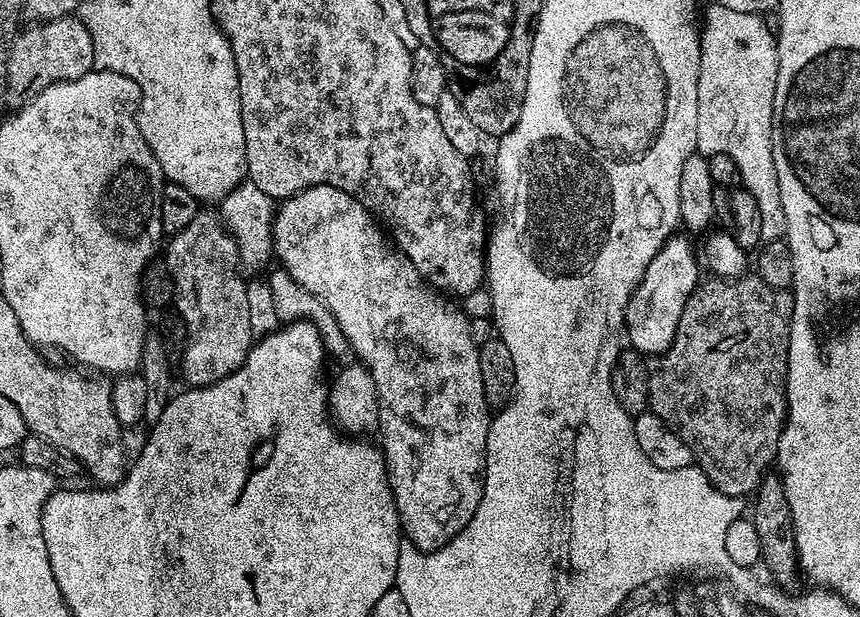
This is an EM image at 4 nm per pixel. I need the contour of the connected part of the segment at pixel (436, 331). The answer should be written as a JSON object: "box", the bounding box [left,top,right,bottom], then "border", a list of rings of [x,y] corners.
{"box":[272,186,490,552],"border":[[[314,186],[313,188],[303,188],[298,194],[288,197],[287,200],[283,201],[279,205],[278,211],[275,213],[274,219],[272,221],[272,247],[274,249],[275,259],[281,260],[283,271],[290,274],[290,278],[294,278],[294,282],[298,282],[298,286],[302,286],[306,290],[310,290],[321,300],[324,305],[330,310],[330,314],[334,314],[334,318],[338,322],[338,326],[342,330],[342,334],[346,334],[346,338],[350,342],[355,359],[359,363],[363,364],[367,368],[368,372],[374,378],[374,386],[376,387],[376,397],[380,400],[380,423],[378,425],[378,439],[379,447],[384,453],[384,469],[388,471],[388,485],[392,488],[392,497],[396,503],[396,509],[400,515],[400,526],[403,535],[407,537],[411,543],[415,544],[421,552],[436,552],[443,546],[443,544],[449,544],[458,535],[461,530],[465,528],[470,522],[470,518],[474,514],[474,510],[478,510],[478,502],[482,498],[484,493],[484,459],[486,458],[486,438],[488,437],[488,426],[490,423],[490,405],[488,399],[484,396],[484,391],[482,390],[482,370],[480,369],[480,349],[478,347],[478,340],[472,337],[472,328],[468,325],[468,320],[451,304],[449,297],[447,295],[441,294],[437,289],[433,288],[428,281],[422,278],[422,274],[418,274],[418,270],[414,266],[414,262],[410,262],[410,258],[406,258],[404,253],[400,251],[399,248],[393,246],[386,239],[386,232],[383,227],[378,223],[377,217],[373,216],[367,208],[363,208],[359,202],[356,201],[353,196],[346,194],[342,190],[338,190],[334,186]]]}

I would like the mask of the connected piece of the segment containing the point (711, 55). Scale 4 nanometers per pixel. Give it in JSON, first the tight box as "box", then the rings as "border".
{"box":[696,3,787,241],"border":[[[709,3],[709,8],[702,12],[702,27],[700,28],[700,73],[698,74],[698,107],[697,107],[697,137],[696,152],[701,156],[710,157],[714,154],[726,154],[734,161],[734,166],[740,170],[741,187],[754,197],[761,215],[763,241],[783,239],[787,235],[786,214],[782,208],[781,191],[778,190],[776,158],[773,154],[774,113],[776,110],[776,83],[778,82],[778,50],[776,49],[777,33],[768,29],[763,15],[742,14],[742,10],[730,10],[726,6]]]}

